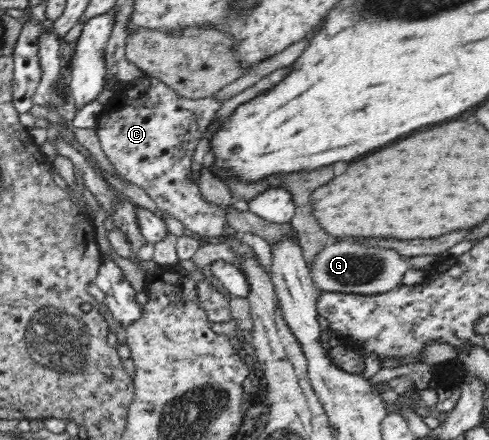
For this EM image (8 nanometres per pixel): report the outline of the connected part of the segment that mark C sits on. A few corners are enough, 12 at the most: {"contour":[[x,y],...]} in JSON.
{"contour":[[145,74],[95,126],[120,177],[205,241],[224,207],[191,168],[221,103]]}

